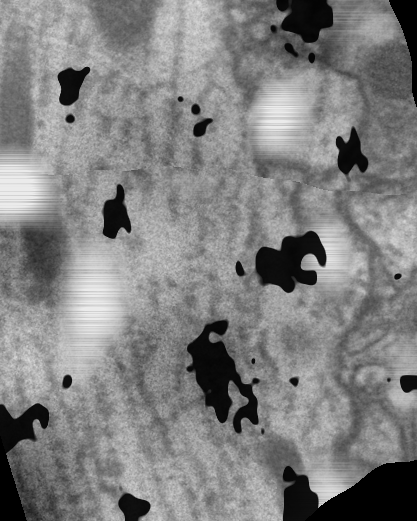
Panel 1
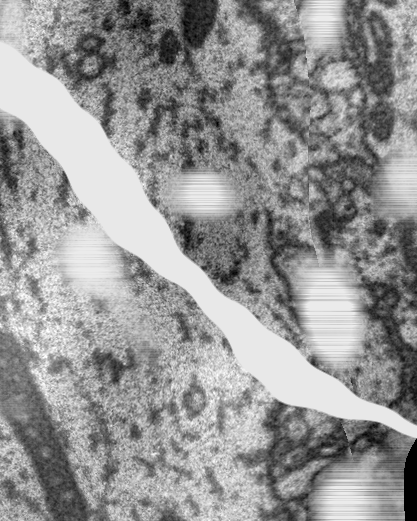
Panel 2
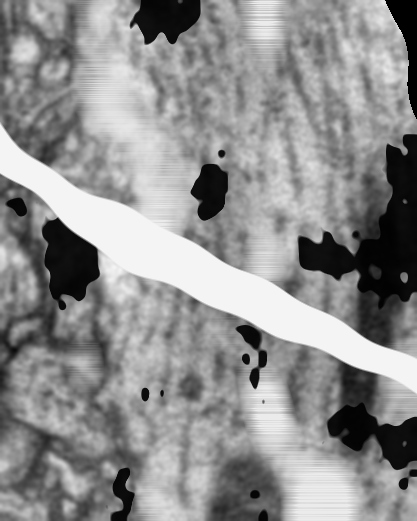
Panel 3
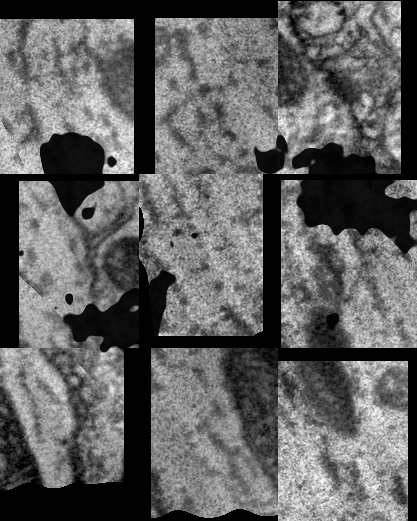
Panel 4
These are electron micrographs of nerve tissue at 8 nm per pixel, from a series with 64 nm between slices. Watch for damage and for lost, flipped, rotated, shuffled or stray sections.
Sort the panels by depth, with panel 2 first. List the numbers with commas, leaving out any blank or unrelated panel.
2, 3, 1, 4

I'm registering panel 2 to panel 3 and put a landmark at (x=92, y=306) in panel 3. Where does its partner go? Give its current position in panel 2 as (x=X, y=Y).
(x=282, y=263)

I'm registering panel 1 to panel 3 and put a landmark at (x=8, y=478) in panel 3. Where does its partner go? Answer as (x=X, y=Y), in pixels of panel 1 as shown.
(x=366, y=12)

